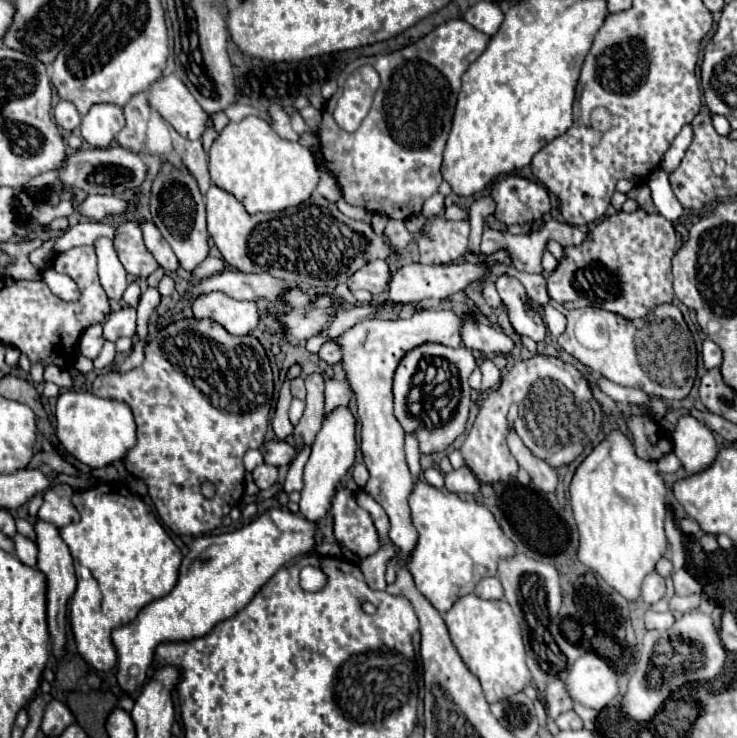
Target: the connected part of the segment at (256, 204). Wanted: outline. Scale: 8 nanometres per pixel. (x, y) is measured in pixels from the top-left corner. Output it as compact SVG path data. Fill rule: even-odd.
M245 117L239 123L227 123L225 129L219 133L215 143L211 145L209 151L209 173L211 181L233 193L247 209L247 213L261 213L261 211L283 211L287 207L293 207L297 203L303 203L309 199L321 179L321 173L315 165L315 159L307 147L303 147L297 141L287 141L281 139L265 119L261 117Z

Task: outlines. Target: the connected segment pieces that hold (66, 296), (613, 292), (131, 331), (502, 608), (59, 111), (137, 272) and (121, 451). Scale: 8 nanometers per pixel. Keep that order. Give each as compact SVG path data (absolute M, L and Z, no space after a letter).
M49 267L49 269L45 269L43 279L47 281L49 289L51 289L57 297L61 297L63 301L75 301L75 299L79 297L77 285L75 285L75 281L73 281L71 277L61 275L61 273L57 273L57 271L53 271L53 269Z
M641 207L633 213L615 213L603 221L589 227L587 237L581 245L563 247L563 259L553 273L547 275L549 297L569 309L601 307L605 311L617 313L625 319L645 317L653 307L663 303L673 303L673 283L671 283L671 257L677 251L677 235L673 223L659 213L647 213Z
M123 307L121 311L113 311L103 323L103 337L107 341L117 341L119 337L135 337L135 331L137 331L137 309L133 307Z
M469 593L457 599L457 603L443 615L443 619L457 653L461 655L469 671L477 675L477 679L481 681L485 699L489 703L515 695L523 691L525 685L531 683L531 673L525 665L521 627L513 615L513 609L509 607L509 603L505 603L505 599L489 601Z
M61 99L61 101L55 103L53 113L55 113L57 125L59 125L61 129L65 129L65 131L73 131L73 129L79 127L79 123L81 123L81 117L79 117L77 107L73 107L73 103L69 103L69 101L65 101L65 99Z
M123 221L115 229L117 233L113 237L113 245L123 267L129 275L147 279L159 267L159 263L153 259L153 255L149 255L149 251L145 251L141 225L137 221Z
M65 391L57 399L55 417L55 435L63 449L93 469L123 459L123 455L135 445L135 421L125 403L101 399L87 391Z

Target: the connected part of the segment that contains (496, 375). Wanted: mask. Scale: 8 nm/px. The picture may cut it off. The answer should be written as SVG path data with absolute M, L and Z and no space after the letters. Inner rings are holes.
M485 359L479 369L483 373L483 389L493 389L501 379L501 371L493 365L491 359Z

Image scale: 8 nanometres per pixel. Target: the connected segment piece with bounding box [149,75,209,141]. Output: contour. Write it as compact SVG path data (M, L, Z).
M161 77L149 93L149 105L169 121L177 133L197 141L209 127L209 113L197 103L181 79Z

